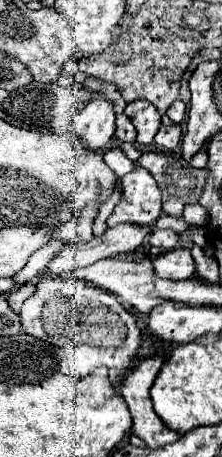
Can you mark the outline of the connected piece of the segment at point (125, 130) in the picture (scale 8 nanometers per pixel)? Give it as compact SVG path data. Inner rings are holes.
M122 113L116 117L116 139L118 141L124 141L124 143L136 143L136 133L134 133L134 125L132 121Z

